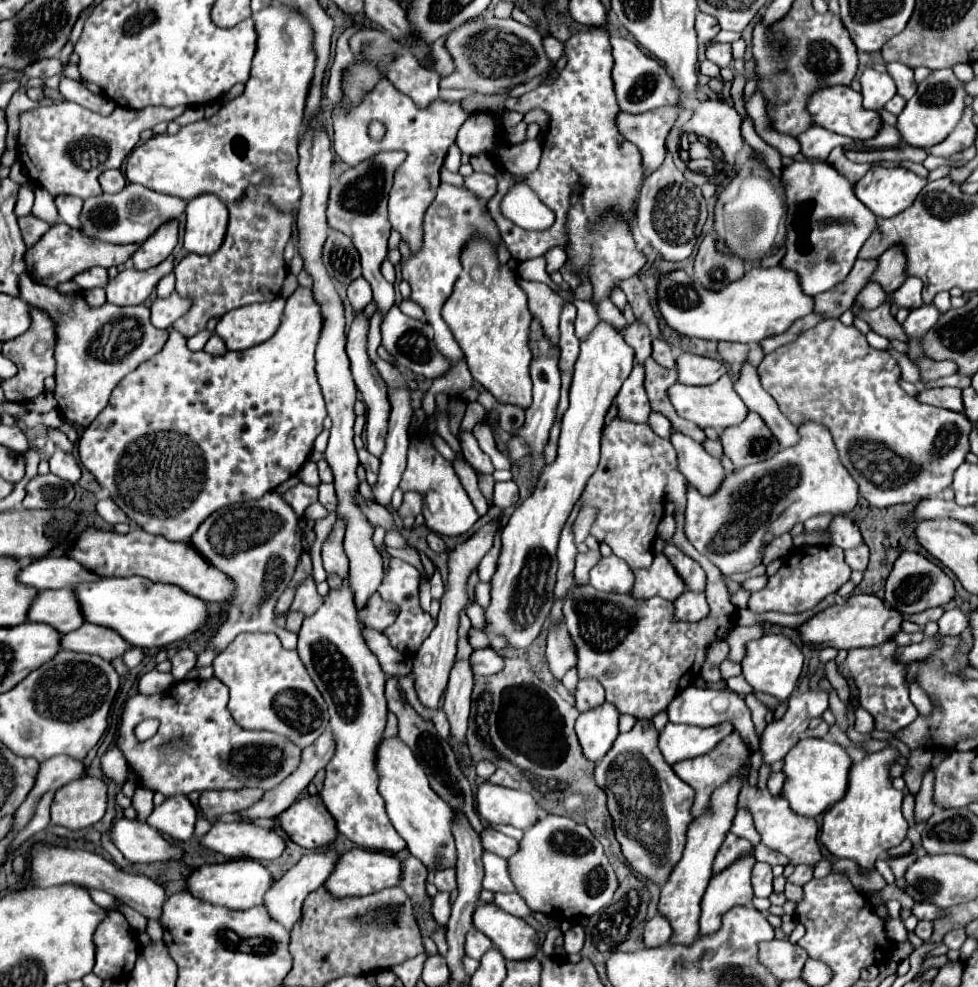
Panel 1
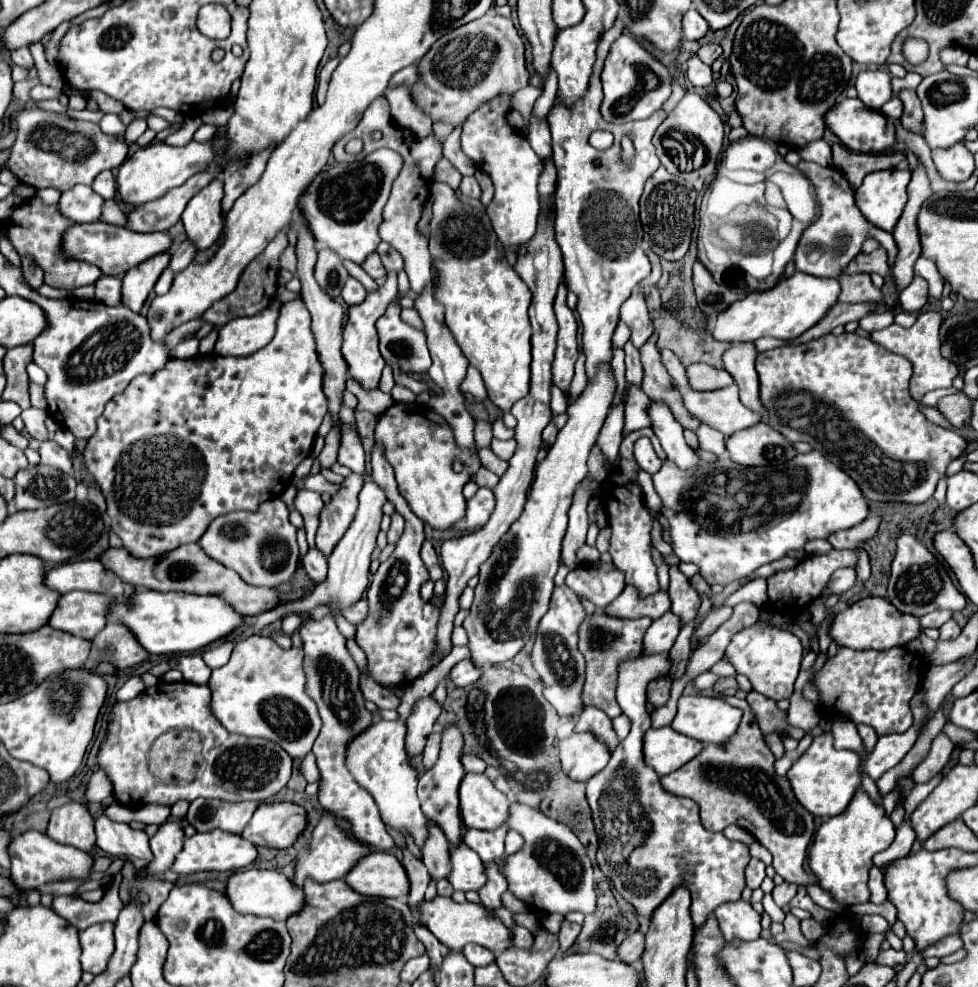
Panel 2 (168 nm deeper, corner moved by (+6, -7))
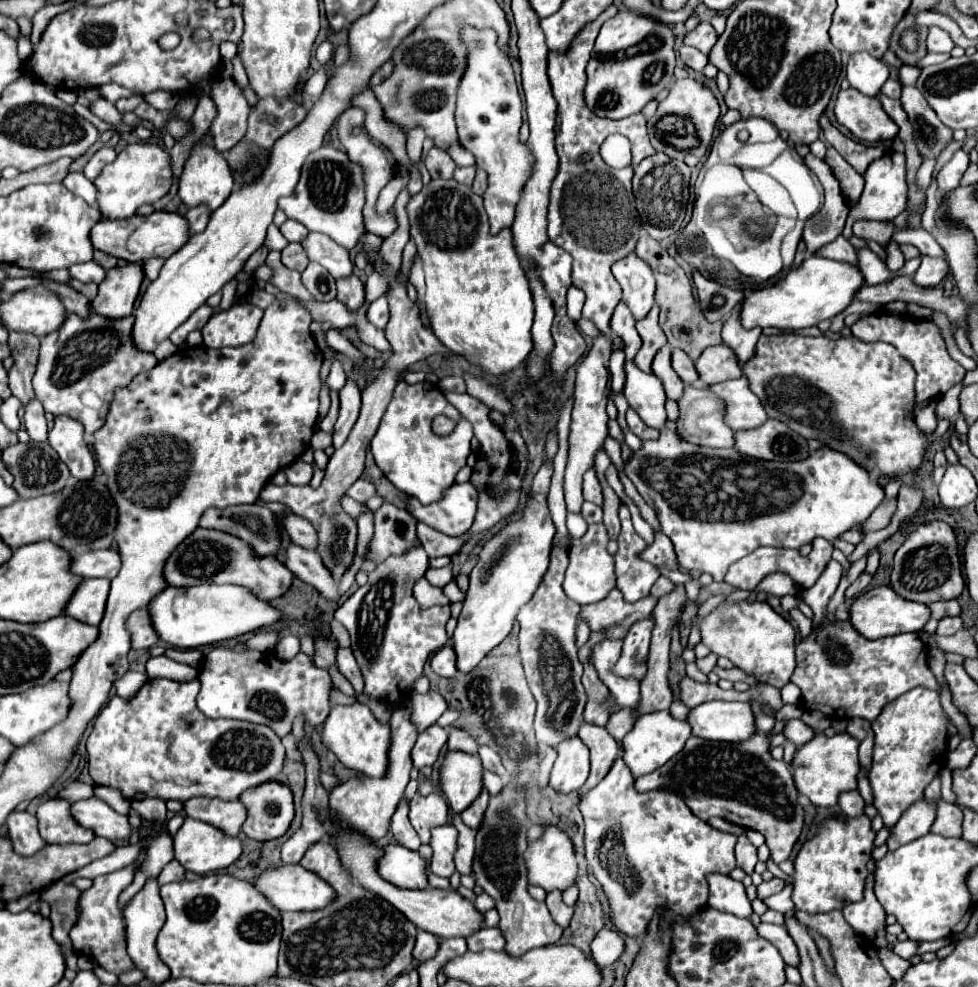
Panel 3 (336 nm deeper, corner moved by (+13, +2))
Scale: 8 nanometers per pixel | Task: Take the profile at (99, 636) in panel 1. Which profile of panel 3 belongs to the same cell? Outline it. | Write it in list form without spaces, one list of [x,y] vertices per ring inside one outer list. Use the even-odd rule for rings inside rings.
[[[136,610],[128,616],[126,620],[126,630],[130,632],[130,642],[132,650],[142,650],[142,648],[152,648],[158,642],[158,636],[150,624],[148,610]]]

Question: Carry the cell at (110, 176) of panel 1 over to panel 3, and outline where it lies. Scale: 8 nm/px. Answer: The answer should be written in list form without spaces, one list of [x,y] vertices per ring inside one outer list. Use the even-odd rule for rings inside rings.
[[[100,148],[84,166],[84,174],[88,176],[88,180],[96,180],[98,174],[102,172],[102,168],[110,162],[114,162],[116,158],[116,150],[114,148]]]

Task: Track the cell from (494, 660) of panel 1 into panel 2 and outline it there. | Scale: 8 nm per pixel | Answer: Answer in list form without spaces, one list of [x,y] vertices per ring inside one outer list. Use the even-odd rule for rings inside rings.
[[[463,659],[463,661],[459,661],[459,663],[451,669],[449,679],[451,679],[457,687],[467,687],[467,685],[471,685],[473,681],[477,681],[479,675],[481,675],[481,671],[477,671],[469,659]]]

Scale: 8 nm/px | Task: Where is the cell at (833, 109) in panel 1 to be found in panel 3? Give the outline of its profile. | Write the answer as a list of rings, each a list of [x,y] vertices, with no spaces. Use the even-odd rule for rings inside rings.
[[[854,88],[838,92],[834,114],[842,126],[864,142],[892,140],[898,134],[898,126],[886,116],[878,96],[862,96]]]

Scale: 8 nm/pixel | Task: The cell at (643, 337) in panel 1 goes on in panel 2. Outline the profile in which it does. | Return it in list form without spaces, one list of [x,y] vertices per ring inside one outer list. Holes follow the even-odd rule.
[[[635,289],[631,297],[621,305],[621,321],[631,329],[633,345],[641,347],[653,333],[653,321],[649,317],[645,295]]]

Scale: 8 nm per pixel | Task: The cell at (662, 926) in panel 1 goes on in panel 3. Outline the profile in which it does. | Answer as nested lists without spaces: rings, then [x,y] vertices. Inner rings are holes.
[[[602,928],[596,934],[596,938],[592,940],[590,948],[592,948],[594,962],[602,968],[608,968],[610,964],[614,964],[620,958],[620,954],[626,948],[626,942],[624,942],[622,934],[616,932],[614,928]]]

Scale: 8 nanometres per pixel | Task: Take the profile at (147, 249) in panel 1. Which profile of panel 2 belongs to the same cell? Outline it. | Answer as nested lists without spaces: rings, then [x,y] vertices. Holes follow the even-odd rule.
[[[163,253],[163,255],[157,255],[155,259],[151,257],[149,261],[125,273],[123,285],[121,285],[121,305],[139,313],[155,281],[159,279],[159,275],[167,265],[169,265],[169,253]]]

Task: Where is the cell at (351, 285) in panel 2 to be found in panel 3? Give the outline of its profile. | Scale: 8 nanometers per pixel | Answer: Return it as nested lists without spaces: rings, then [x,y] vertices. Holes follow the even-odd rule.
[[[310,232],[302,246],[308,252],[308,258],[322,264],[334,278],[350,278],[350,274],[354,274],[354,264],[348,258],[348,250],[338,246],[332,238]]]

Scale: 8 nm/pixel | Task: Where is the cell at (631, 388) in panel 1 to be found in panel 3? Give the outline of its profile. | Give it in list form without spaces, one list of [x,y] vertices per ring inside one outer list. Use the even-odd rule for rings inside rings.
[[[618,304],[614,314],[612,314],[612,320],[610,320],[610,328],[624,340],[624,352],[626,352],[626,360],[632,360],[636,354],[638,354],[638,348],[640,348],[640,336],[634,328],[634,318],[628,310],[626,304]]]

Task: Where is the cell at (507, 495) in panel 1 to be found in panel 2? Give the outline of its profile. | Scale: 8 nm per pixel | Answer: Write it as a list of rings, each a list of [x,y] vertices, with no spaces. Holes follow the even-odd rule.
[[[479,489],[469,501],[467,501],[467,511],[465,517],[461,521],[457,521],[453,525],[455,531],[473,531],[473,529],[481,529],[487,521],[489,515],[493,511],[495,505],[495,495],[489,489]]]

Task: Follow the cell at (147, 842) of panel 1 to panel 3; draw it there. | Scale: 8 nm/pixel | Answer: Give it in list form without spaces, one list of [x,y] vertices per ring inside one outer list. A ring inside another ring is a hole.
[[[92,796],[88,800],[80,800],[72,804],[72,816],[84,828],[92,828],[96,836],[106,838],[110,842],[122,842],[132,836],[132,826],[128,816],[114,812],[106,802]]]

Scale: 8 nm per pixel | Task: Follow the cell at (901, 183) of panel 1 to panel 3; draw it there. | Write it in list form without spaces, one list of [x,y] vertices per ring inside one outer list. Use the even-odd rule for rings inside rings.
[[[890,152],[870,164],[870,168],[864,172],[864,192],[858,200],[858,204],[850,210],[842,235],[849,239],[852,235],[853,222],[856,220],[878,220],[878,222],[890,222],[900,212],[906,210],[906,178],[904,178],[906,166],[904,166],[904,154]]]

